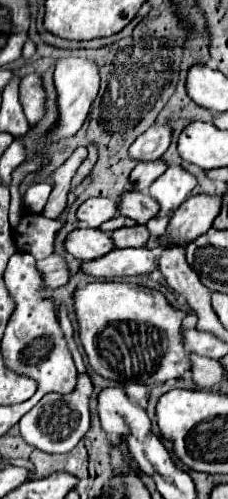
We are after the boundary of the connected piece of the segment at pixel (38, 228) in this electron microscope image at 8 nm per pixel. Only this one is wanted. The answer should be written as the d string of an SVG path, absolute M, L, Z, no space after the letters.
M29 213L21 217L19 231L17 235L25 235L23 251L31 253L35 259L45 259L53 253L53 239L55 233L61 229L61 221L55 219L45 219L43 215Z

